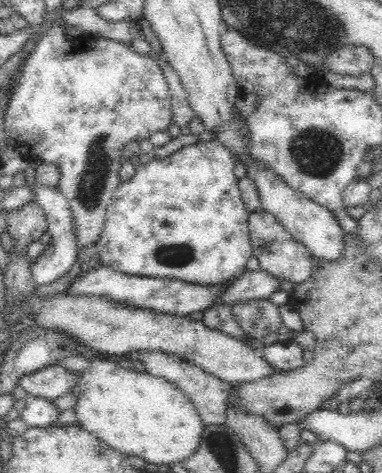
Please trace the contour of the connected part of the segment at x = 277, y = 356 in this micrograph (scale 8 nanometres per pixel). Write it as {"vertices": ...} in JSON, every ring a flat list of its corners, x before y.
{"vertices":[[285,338,285,341,280,339,278,342,266,345,260,354,275,367,275,371,280,373,301,368,305,364,302,360,304,350,291,338]]}

